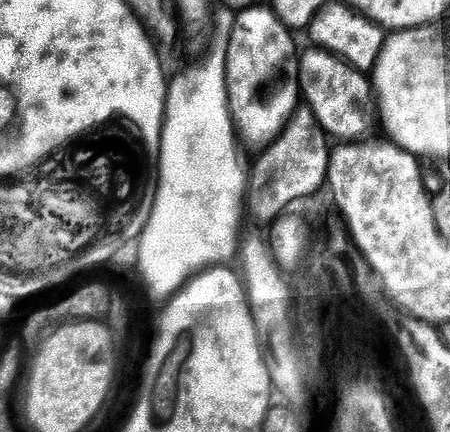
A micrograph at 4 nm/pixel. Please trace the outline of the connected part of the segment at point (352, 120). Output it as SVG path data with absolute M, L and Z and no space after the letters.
M308 49L299 56L300 60L300 94L303 102L312 111L315 122L333 140L360 141L378 127L378 98L374 90L374 83L365 72L358 71L344 60L328 51Z

